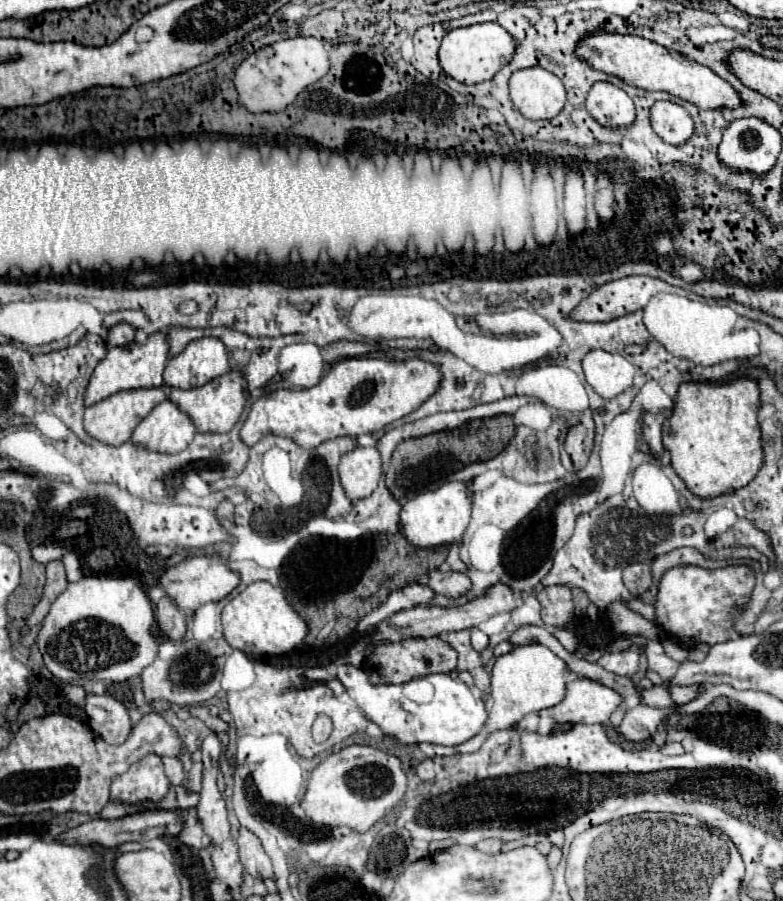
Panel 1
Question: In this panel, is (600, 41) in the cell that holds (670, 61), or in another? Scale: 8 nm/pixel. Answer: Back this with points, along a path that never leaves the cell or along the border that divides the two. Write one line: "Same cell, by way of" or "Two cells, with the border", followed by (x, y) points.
Same cell, by way of (645, 60)

